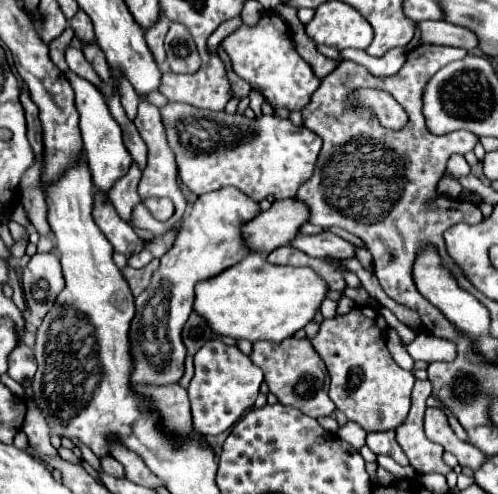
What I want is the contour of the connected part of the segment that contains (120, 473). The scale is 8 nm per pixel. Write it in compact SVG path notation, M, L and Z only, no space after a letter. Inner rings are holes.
M108 455L100 459L102 470L116 478L125 478L124 467L121 463Z

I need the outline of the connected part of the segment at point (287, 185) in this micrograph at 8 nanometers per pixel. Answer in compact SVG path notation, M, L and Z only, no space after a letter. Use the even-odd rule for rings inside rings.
M169 103L161 109L161 119L167 131L167 141L173 147L177 157L179 179L195 195L233 186L247 193L255 203L267 197L273 197L275 201L295 197L299 185L311 177L321 149L321 137L317 137L313 131L309 131L303 125L295 127L289 119L279 119L275 115L265 115L261 119L249 121L247 117L227 115L225 111L211 113L183 103Z

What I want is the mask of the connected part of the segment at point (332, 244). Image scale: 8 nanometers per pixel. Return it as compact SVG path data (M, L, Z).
M323 231L319 235L299 235L291 241L291 245L311 257L321 257L321 259L331 257L339 261L355 257L355 249L357 249L353 243L333 235L331 231Z

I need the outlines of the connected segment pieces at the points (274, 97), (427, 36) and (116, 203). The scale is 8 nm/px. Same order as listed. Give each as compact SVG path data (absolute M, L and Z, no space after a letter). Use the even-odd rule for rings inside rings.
M265 13L255 25L241 25L221 41L221 47L231 59L233 71L245 79L251 89L259 91L273 109L301 111L319 87L319 79L309 63L297 53L287 23L277 13Z
M421 21L415 23L415 27L421 31L421 43L435 43L435 45L451 45L451 47L463 47L467 51L477 47L477 37L459 25L451 25L445 21Z
M133 161L129 171L115 181L115 185L111 187L109 191L109 199L113 203L113 207L117 209L119 217L123 221L129 223L129 217L131 217L131 209L135 203L139 203L139 195L137 195L137 183L139 183L139 177L141 177L141 167Z

